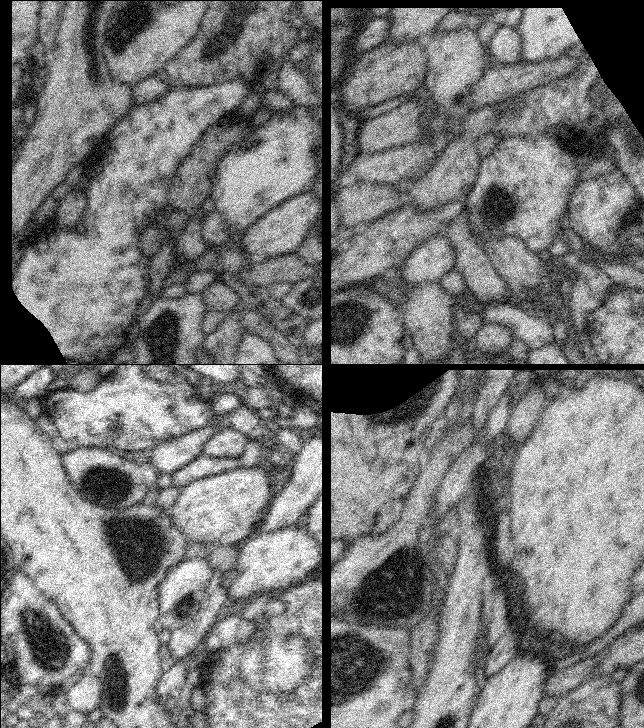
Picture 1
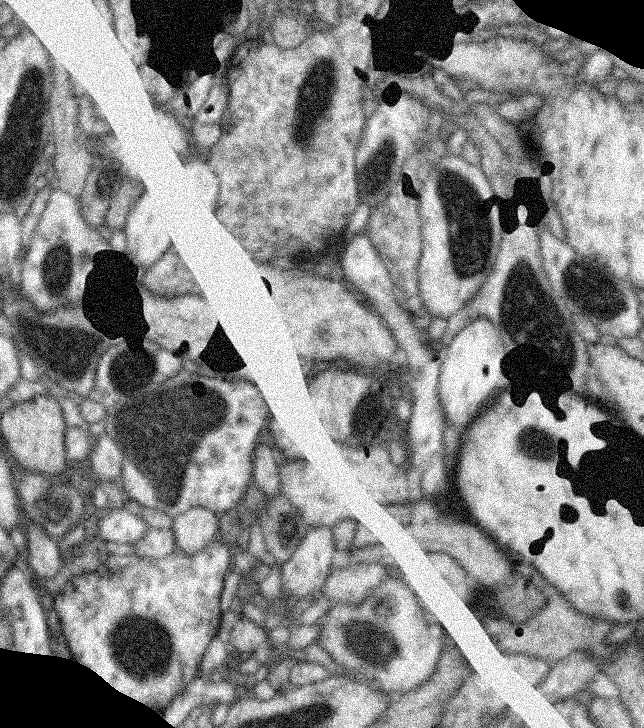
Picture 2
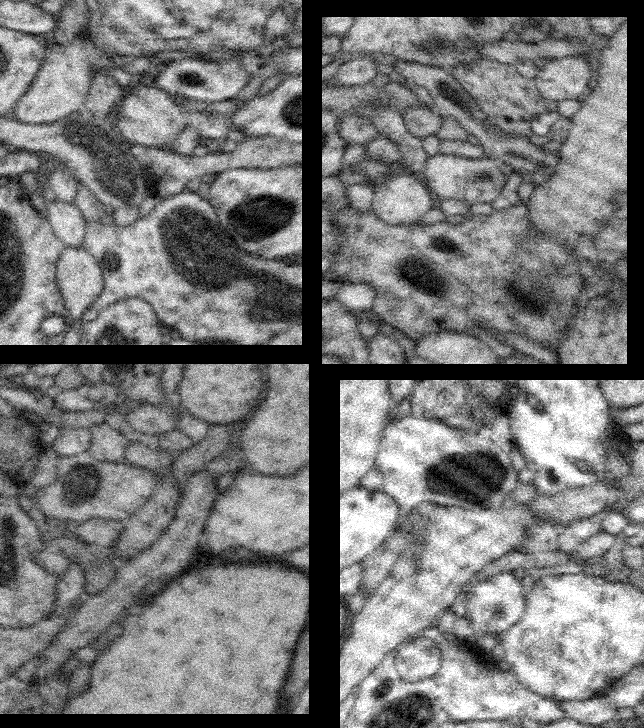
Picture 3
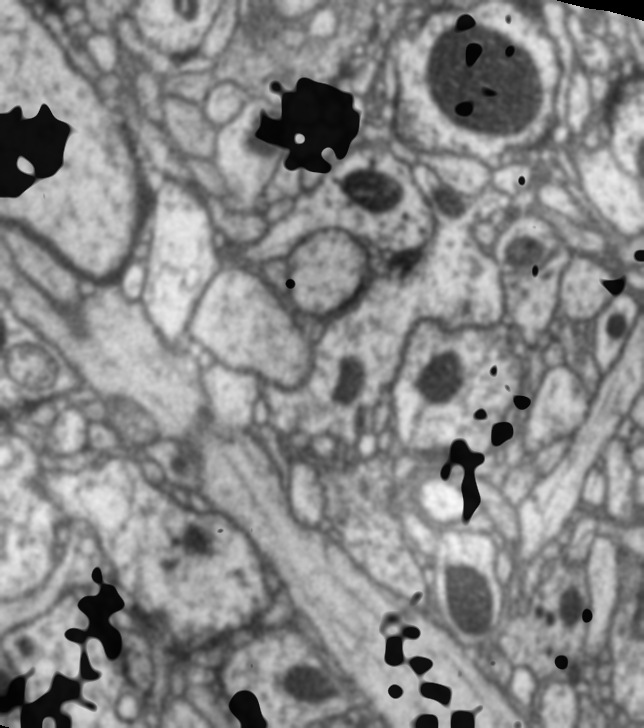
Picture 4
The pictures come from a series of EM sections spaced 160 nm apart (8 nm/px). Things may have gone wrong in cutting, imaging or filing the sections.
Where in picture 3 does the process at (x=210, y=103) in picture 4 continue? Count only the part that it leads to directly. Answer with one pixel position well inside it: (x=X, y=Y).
(x=101, y=532)

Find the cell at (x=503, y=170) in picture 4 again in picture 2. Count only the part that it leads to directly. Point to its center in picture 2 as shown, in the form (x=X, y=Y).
(x=157, y=542)

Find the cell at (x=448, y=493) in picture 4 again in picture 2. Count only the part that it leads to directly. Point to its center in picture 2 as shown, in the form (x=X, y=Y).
(x=152, y=225)

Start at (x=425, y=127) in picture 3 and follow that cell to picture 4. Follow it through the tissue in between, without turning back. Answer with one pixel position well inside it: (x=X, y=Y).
(x=503, y=514)

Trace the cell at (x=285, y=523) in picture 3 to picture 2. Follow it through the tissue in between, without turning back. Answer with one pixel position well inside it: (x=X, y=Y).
(x=474, y=364)

